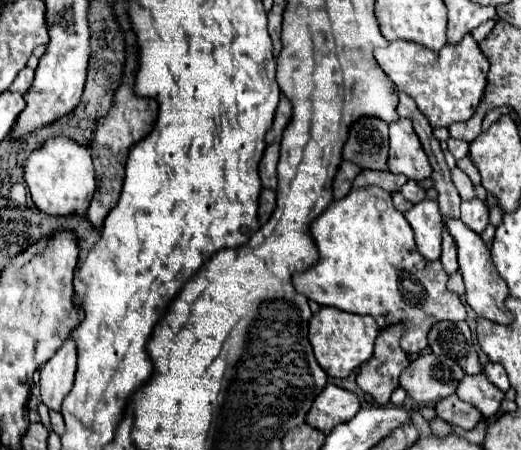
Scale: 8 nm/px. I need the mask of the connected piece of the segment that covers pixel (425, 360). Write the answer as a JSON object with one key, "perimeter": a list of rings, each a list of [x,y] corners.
{"perimeter":[[[426,353],[422,357],[418,357],[416,361],[412,361],[400,375],[400,387],[406,389],[406,393],[420,405],[428,405],[428,403],[436,403],[440,399],[446,399],[450,395],[456,393],[458,383],[464,377],[464,369],[452,361],[446,355],[434,355],[434,353]]]}

